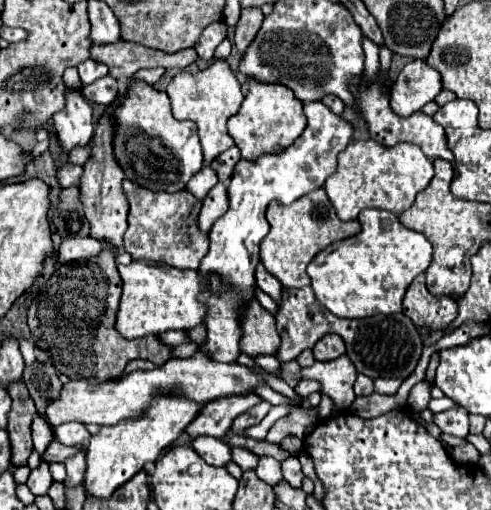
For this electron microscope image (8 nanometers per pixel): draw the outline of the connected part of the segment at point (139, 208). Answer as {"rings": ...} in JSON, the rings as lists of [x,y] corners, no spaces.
{"rings":[[[124,180],[124,194],[130,202],[128,230],[124,234],[124,250],[132,260],[162,262],[178,270],[198,270],[202,256],[208,252],[208,232],[198,228],[198,214],[202,202],[188,190],[168,194],[168,192],[146,192],[146,188]]]}

